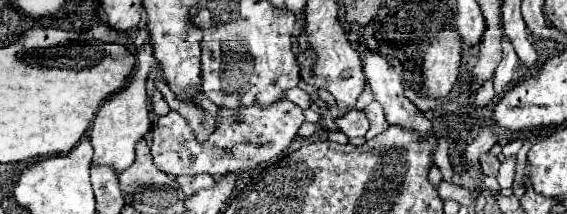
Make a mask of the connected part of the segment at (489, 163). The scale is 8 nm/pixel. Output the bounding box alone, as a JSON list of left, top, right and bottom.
[481,152,499,176]

